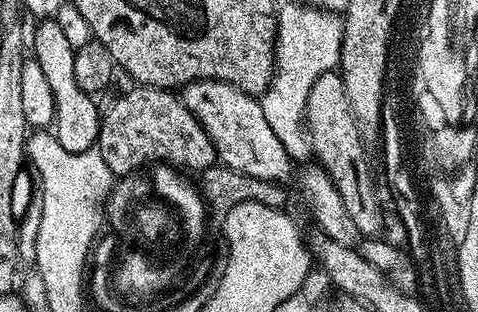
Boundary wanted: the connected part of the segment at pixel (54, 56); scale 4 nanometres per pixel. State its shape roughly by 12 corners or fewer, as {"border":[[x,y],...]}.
{"border":[[43,18],[31,54],[55,96],[54,136],[68,152],[97,143],[100,107],[75,82],[76,49]]}

